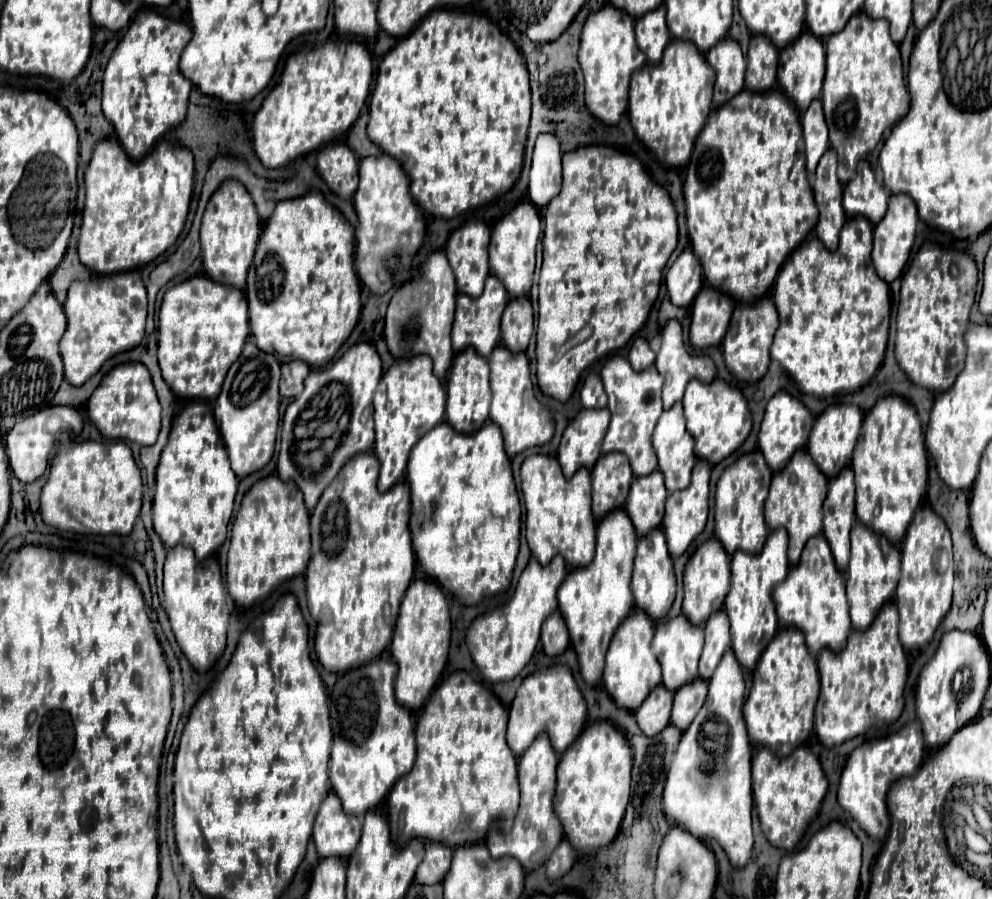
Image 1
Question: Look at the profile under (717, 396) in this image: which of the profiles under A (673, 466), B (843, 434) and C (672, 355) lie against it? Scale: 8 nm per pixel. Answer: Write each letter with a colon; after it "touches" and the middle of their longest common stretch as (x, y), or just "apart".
A: touches (687, 430)
B: apart
C: touches (699, 381)

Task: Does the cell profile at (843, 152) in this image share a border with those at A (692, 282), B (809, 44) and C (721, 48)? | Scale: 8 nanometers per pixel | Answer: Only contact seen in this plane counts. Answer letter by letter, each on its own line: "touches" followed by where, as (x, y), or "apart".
A: apart
B: touches (824, 69)
C: apart

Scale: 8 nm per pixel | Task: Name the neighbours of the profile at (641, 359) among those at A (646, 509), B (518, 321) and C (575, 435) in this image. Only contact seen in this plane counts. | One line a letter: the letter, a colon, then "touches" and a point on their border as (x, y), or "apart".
A: apart
B: apart
C: apart

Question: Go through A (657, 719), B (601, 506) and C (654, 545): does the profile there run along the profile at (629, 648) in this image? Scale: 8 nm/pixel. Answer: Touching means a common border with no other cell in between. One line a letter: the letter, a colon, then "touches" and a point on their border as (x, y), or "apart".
A: touches (646, 697)
B: apart
C: touches (645, 613)

